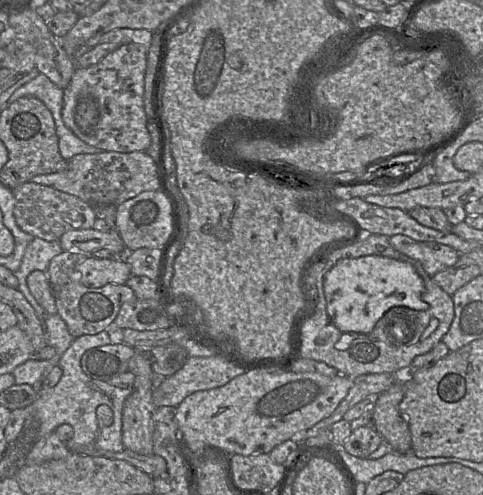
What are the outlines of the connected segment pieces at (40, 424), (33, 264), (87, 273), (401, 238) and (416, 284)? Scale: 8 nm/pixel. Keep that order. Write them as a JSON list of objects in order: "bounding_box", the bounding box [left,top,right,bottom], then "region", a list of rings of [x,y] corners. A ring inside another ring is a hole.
[{"bounding_box":[25,328,132,452],"region":[[[111,328],[96,335],[83,335],[75,338],[59,360],[58,366],[62,369],[59,382],[53,388],[38,391],[38,398],[33,404],[25,407],[26,428],[36,425],[36,439],[52,433],[61,424],[69,424],[74,429],[74,435],[65,444],[71,451],[90,443],[95,443],[96,446],[111,452],[120,452],[124,449],[122,413],[124,403],[131,394],[132,388],[121,389],[105,381],[90,378],[83,372],[80,364],[81,357],[87,350],[112,344],[109,330]],[[100,405],[109,406],[113,414],[112,424],[103,429],[99,428],[96,415],[96,410]]]},{"bounding_box":[14,238,63,324],"region":[[[34,238],[24,252],[19,269],[14,272],[18,280],[17,289],[33,307],[42,324],[48,314],[46,314],[45,310],[30,293],[26,280],[28,275],[33,271],[42,271],[46,273],[50,261],[62,252],[63,250],[59,241],[48,242],[41,238]]]},{"bounding_box":[75,256,132,288],"region":[[[88,256],[75,270],[79,281],[89,288],[100,288],[107,284],[123,285],[132,275],[124,256],[119,259],[97,259]]]},{"bounding_box":[389,235,459,277],"region":[[[393,235],[389,241],[396,251],[420,262],[431,277],[452,267],[459,259],[459,252],[437,242],[416,241],[405,235]]]},{"bounding_box":[323,255,429,334],"region":[[[379,255],[340,259],[323,278],[326,311],[332,323],[342,332],[369,334],[376,323],[392,307],[408,307],[416,311],[427,310],[429,305],[421,299],[423,281],[416,269],[407,262]]]}]

